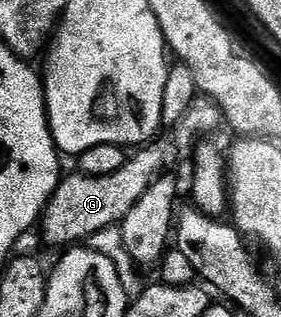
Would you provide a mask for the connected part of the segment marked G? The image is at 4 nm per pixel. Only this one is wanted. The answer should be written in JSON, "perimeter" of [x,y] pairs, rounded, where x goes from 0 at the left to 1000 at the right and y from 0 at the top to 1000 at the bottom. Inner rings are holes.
{"perimeter":[[[698,312],[673,338],[673,350],[658,350],[651,372],[591,410],[594,423],[584,416],[562,438],[484,467],[480,495],[456,492],[438,524],[402,539],[402,552],[335,558],[278,539],[256,539],[242,558],[235,549],[171,628],[164,659],[153,662],[146,722],[153,710],[157,754],[181,773],[253,779],[270,767],[306,763],[363,722],[420,713],[445,691],[445,678],[473,666],[473,640],[488,640],[488,628],[516,615],[516,603],[562,558],[609,539],[648,495],[683,492],[701,448],[722,438],[705,432],[772,416],[779,394],[794,391],[794,356],[762,319]]]}

